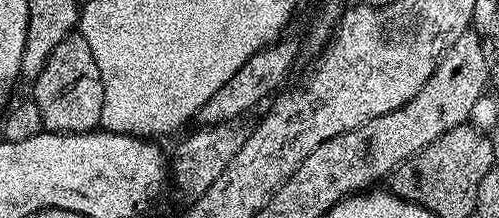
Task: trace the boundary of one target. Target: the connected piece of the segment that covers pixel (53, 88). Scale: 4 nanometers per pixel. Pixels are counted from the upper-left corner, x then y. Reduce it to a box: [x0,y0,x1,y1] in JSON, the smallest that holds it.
[31,32,104,134]

